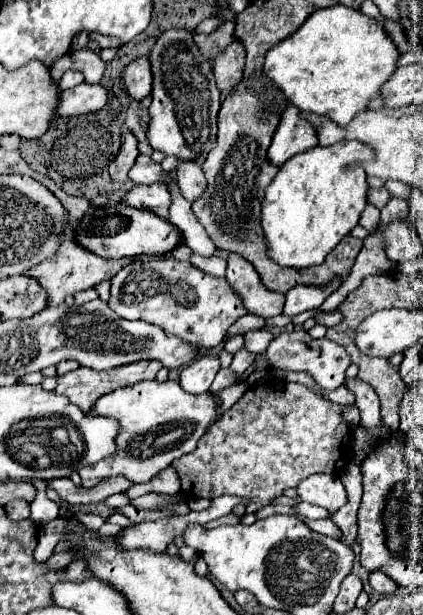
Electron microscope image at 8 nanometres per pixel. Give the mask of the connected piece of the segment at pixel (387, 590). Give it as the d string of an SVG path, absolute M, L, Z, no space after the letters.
M369 572L369 584L379 594L393 594L399 586L383 572Z

